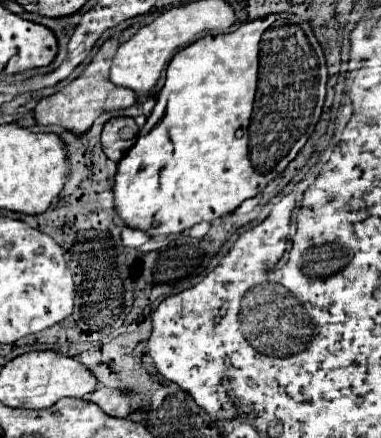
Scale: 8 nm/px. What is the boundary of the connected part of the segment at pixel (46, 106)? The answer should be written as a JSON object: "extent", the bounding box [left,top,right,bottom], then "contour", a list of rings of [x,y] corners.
{"extent":[34,37,136,135],"contour":[[[114,37],[106,39],[104,45],[94,55],[94,59],[84,67],[80,77],[76,77],[70,85],[66,85],[58,93],[40,99],[36,109],[34,109],[36,123],[40,123],[40,125],[54,125],[56,123],[56,125],[62,125],[64,129],[68,129],[76,135],[82,135],[92,127],[94,119],[100,113],[110,111],[110,109],[126,109],[126,107],[134,105],[136,93],[132,93],[128,89],[120,89],[118,85],[112,85],[110,77],[108,77],[108,69],[110,69],[110,63],[112,63],[112,57],[114,57],[118,45],[120,45],[118,39],[114,39]]]}

